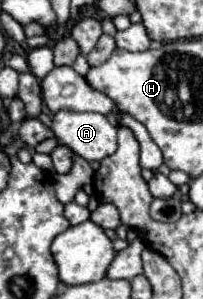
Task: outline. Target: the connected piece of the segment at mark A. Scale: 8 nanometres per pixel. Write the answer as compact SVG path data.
M61 110L51 124L55 136L85 160L103 160L117 148L117 128L97 112Z

